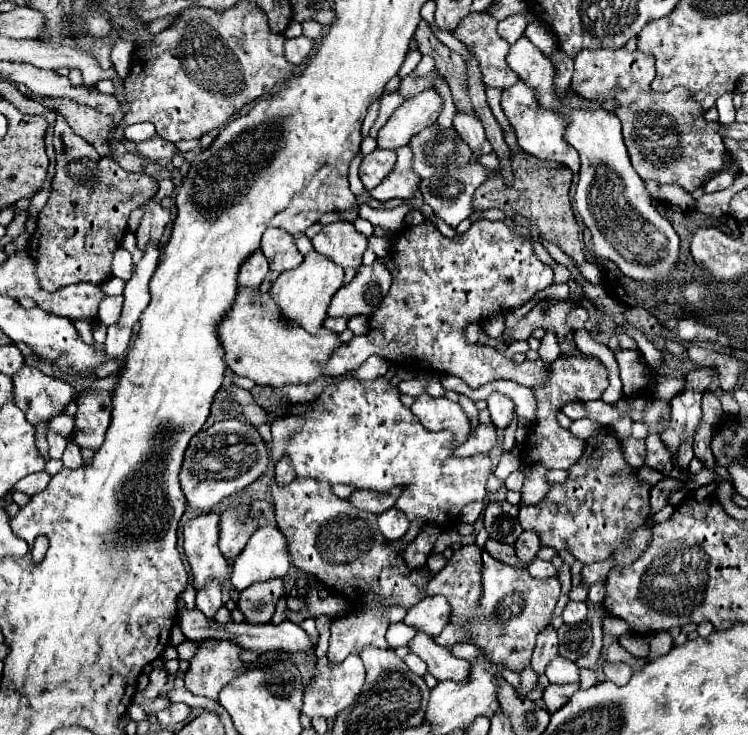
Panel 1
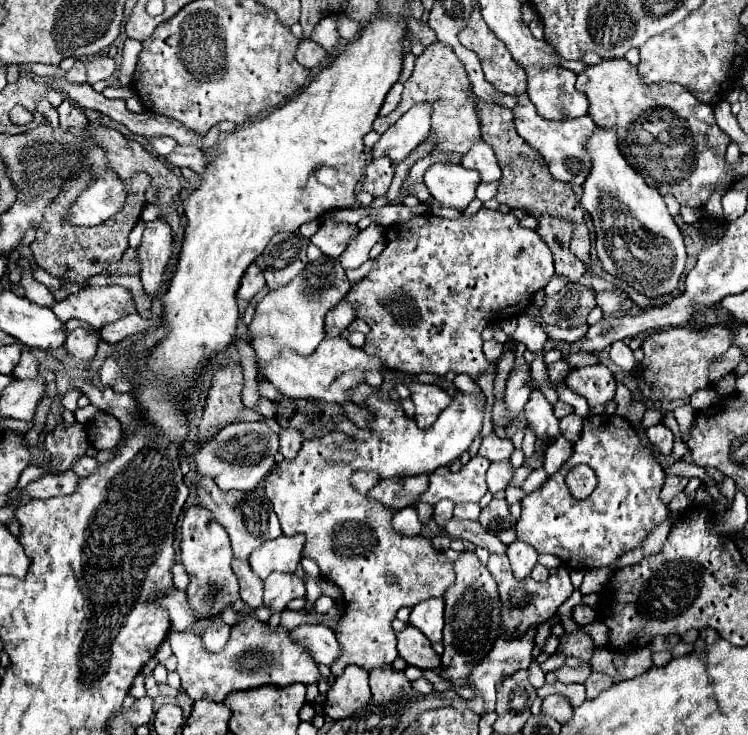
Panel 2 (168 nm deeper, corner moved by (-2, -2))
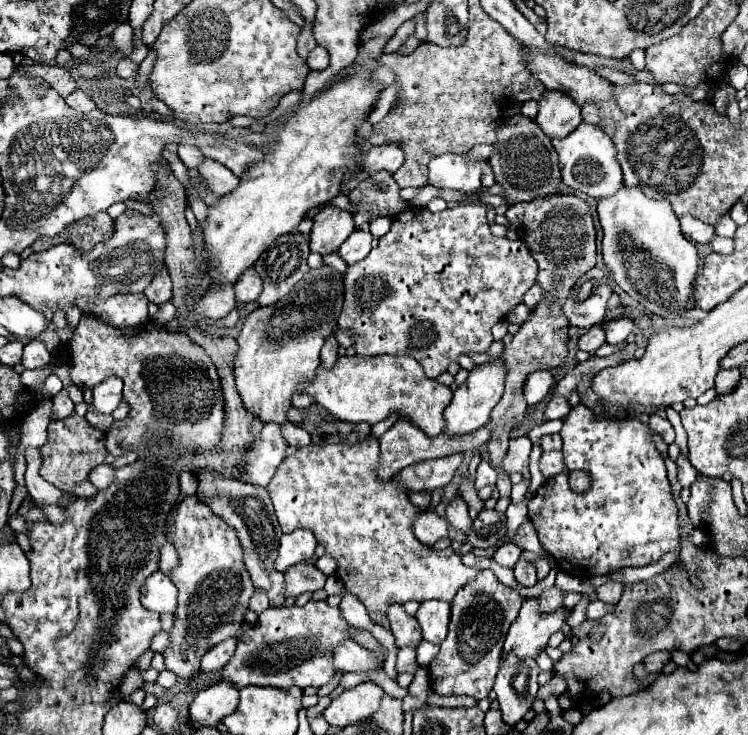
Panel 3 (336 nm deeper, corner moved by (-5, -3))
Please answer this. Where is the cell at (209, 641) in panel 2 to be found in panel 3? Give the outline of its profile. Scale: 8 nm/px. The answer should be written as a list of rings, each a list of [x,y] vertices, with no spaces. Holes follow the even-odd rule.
[[[227,639],[227,641],[215,645],[213,649],[209,649],[203,657],[201,671],[203,673],[217,673],[219,669],[223,669],[223,665],[227,665],[229,659],[233,657],[235,647],[237,647],[237,639]]]

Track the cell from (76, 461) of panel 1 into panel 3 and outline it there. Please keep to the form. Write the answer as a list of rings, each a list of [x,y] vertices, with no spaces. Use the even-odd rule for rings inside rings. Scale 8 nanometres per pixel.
[[[97,465],[91,473],[89,473],[89,481],[97,487],[97,489],[107,489],[111,485],[111,479],[115,477],[115,469],[111,465]]]

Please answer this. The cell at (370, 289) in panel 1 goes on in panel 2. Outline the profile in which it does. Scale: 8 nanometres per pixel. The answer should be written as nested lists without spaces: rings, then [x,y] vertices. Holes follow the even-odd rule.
[[[348,298],[340,300],[340,304],[326,314],[326,338],[338,336],[342,330],[348,328],[348,324],[354,318],[356,318],[356,304],[352,304]]]

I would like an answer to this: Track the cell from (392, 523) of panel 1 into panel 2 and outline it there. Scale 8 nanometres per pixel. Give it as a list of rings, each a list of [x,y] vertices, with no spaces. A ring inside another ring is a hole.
[[[410,506],[404,508],[404,510],[398,510],[392,516],[392,528],[398,534],[404,534],[404,536],[418,536],[418,534],[422,534],[422,524],[418,520],[418,514]]]

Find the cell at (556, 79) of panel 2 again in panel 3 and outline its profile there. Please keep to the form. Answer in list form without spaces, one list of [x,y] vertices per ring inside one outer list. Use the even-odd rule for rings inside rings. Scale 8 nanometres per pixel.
[[[545,91],[535,121],[547,137],[567,137],[581,123],[581,107],[565,93]]]

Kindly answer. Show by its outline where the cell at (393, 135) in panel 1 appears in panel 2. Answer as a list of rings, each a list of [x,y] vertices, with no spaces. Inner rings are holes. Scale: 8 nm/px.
[[[418,102],[412,106],[400,120],[396,120],[376,142],[372,148],[374,158],[388,156],[392,162],[404,160],[422,140],[428,138],[430,132],[430,116],[432,104]]]

